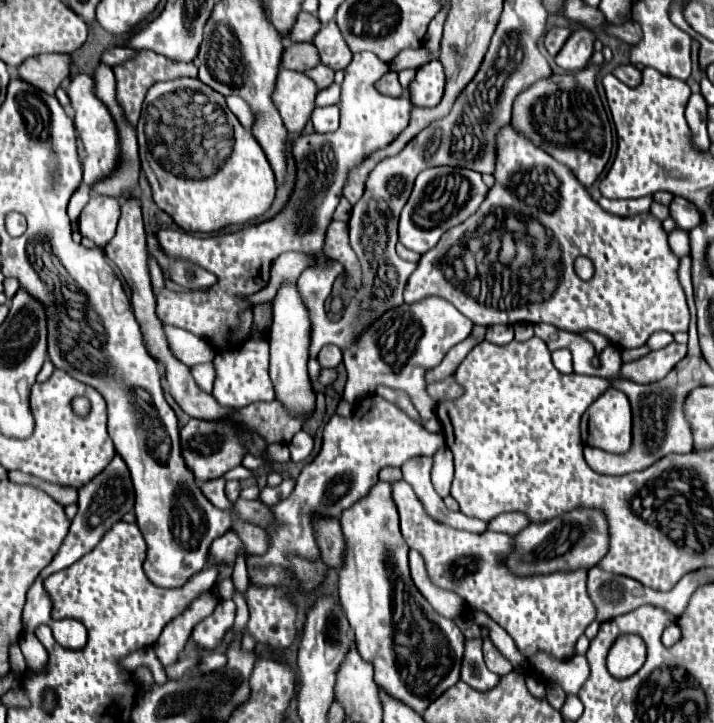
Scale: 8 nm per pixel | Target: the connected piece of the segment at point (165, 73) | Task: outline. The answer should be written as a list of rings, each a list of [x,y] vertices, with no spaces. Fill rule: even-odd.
[[[138,50],[134,58],[118,64],[118,66],[112,66],[114,70],[114,76],[116,76],[116,100],[118,104],[122,106],[124,114],[126,114],[126,120],[136,126],[138,118],[140,118],[140,106],[142,106],[142,100],[148,92],[148,88],[160,80],[174,80],[174,78],[182,78],[182,76],[190,76],[190,78],[196,78],[196,72],[198,68],[194,66],[194,62],[178,62],[178,60],[170,60],[162,54],[156,54],[152,50]]]

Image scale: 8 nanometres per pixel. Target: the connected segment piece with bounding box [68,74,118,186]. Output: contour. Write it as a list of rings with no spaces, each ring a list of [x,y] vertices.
[[[88,74],[72,76],[70,86],[68,86],[68,96],[70,96],[72,108],[74,108],[74,124],[76,124],[76,130],[80,132],[80,138],[82,138],[84,150],[86,150],[86,158],[82,162],[82,168],[84,168],[84,182],[88,186],[106,178],[118,162],[116,124],[114,124],[108,108],[94,96],[92,88],[94,88],[94,80]]]

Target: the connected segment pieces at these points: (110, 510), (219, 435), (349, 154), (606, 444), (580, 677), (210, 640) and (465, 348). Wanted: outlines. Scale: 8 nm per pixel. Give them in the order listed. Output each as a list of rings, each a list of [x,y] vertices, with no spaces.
[[[116,454],[112,458],[112,462],[98,474],[94,476],[94,480],[90,480],[88,484],[84,484],[82,488],[78,488],[78,494],[74,488],[70,486],[58,486],[58,484],[52,484],[52,482],[46,482],[46,480],[40,480],[36,476],[30,476],[30,474],[24,474],[24,472],[18,472],[18,470],[12,470],[8,472],[8,478],[12,482],[18,482],[18,484],[32,484],[32,486],[38,486],[42,488],[46,494],[50,494],[54,500],[60,500],[62,506],[68,506],[68,504],[76,504],[78,500],[78,514],[70,526],[70,532],[66,536],[66,540],[62,542],[58,554],[54,556],[54,560],[50,562],[50,566],[46,566],[42,570],[42,578],[48,578],[50,574],[58,572],[58,570],[64,570],[68,566],[72,566],[76,560],[80,560],[84,554],[88,554],[98,542],[100,538],[104,536],[106,530],[110,530],[110,526],[118,520],[122,520],[122,516],[126,512],[130,512],[134,508],[134,488],[132,488],[132,480],[130,480],[130,472],[128,472],[128,466],[124,464],[124,460]]]
[[[278,400],[254,402],[254,404],[250,404],[242,410],[234,410],[234,414],[226,420],[226,424],[222,424],[222,422],[204,422],[204,420],[194,420],[192,418],[180,430],[180,446],[182,446],[182,458],[184,458],[186,466],[190,468],[190,472],[194,474],[198,484],[202,484],[206,480],[220,478],[230,468],[234,468],[242,462],[242,456],[246,454],[246,448],[242,446],[240,436],[246,430],[264,436],[264,440],[268,444],[272,444],[272,442],[288,444],[294,438],[294,434],[302,430],[302,420],[292,418],[288,414],[288,410]]]
[[[372,52],[353,55],[351,63],[344,70],[342,94],[338,102],[340,128],[330,134],[300,134],[292,140],[290,146],[296,160],[296,182],[292,196],[274,218],[258,226],[246,226],[238,232],[218,236],[194,236],[180,230],[158,232],[164,252],[172,252],[176,258],[192,258],[192,262],[198,262],[218,276],[218,284],[210,290],[172,292],[168,288],[154,288],[156,316],[162,320],[162,324],[184,328],[206,340],[216,354],[224,354],[236,348],[224,338],[238,326],[238,316],[250,308],[246,296],[252,296],[268,286],[272,262],[280,254],[304,252],[312,256],[310,266],[324,266],[330,260],[324,256],[324,238],[332,222],[332,214],[342,198],[342,188],[348,182],[348,174],[372,152],[386,148],[410,120],[412,104],[408,94],[392,98],[376,92],[374,83],[388,71],[388,64],[380,61]]]
[[[608,388],[600,394],[582,418],[582,440],[588,446],[622,454],[630,448],[632,412],[624,392]]]
[[[538,652],[530,656],[530,666],[546,682],[558,682],[566,694],[578,694],[588,678],[588,661],[585,655],[559,661],[550,654]]]
[[[230,600],[230,608],[224,608],[224,612],[214,612],[208,618],[204,618],[192,632],[192,640],[196,646],[216,650],[226,632],[232,628],[236,616],[236,604]]]
[[[466,338],[464,342],[456,344],[456,346],[446,354],[446,358],[442,360],[442,364],[436,366],[434,370],[430,370],[430,372],[426,374],[426,382],[434,382],[434,380],[442,380],[442,378],[450,376],[450,374],[460,366],[460,362],[466,358],[466,354],[468,354],[476,344],[478,344],[478,342],[476,342],[474,338]]]

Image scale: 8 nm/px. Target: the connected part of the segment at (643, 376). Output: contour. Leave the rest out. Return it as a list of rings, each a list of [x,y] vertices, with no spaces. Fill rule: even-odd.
[[[672,342],[662,350],[650,352],[638,360],[632,360],[622,366],[622,376],[636,380],[638,384],[650,384],[662,380],[682,358],[686,356],[684,344]]]

